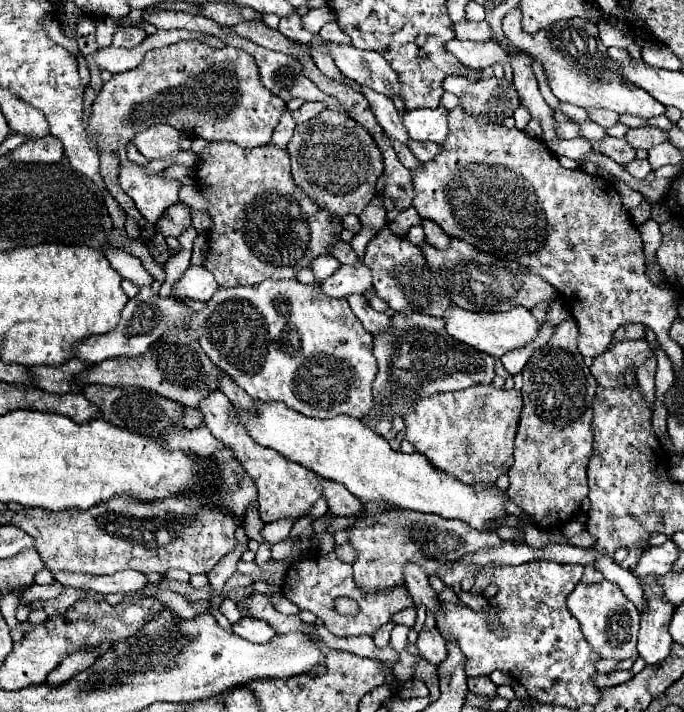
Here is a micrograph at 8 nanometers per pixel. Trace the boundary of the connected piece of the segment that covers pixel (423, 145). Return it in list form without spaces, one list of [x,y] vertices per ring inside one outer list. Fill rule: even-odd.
[[[411,142],[411,144],[409,144],[409,150],[411,150],[421,162],[431,162],[431,160],[443,150],[443,146],[441,146],[441,144],[435,144],[435,142]]]

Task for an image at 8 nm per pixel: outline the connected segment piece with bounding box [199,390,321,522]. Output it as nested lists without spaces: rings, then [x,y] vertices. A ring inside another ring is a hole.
[[[219,390],[209,392],[209,396],[205,396],[199,402],[199,410],[203,412],[205,424],[211,428],[211,434],[235,452],[237,460],[243,464],[247,474],[255,480],[257,492],[259,492],[261,520],[275,522],[279,518],[299,518],[299,516],[309,514],[309,510],[313,508],[313,502],[321,496],[319,476],[295,462],[289,462],[277,450],[263,448],[255,440],[251,440],[251,436],[247,436],[245,428],[239,422],[235,422],[235,416],[231,414],[229,408],[231,408],[231,402]]]

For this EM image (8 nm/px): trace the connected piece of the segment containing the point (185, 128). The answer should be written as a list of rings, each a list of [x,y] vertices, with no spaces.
[[[183,40],[167,48],[157,48],[147,52],[143,62],[129,72],[113,74],[113,78],[103,84],[101,92],[95,98],[87,126],[95,136],[99,154],[101,152],[115,154],[121,144],[131,142],[135,134],[139,134],[141,130],[153,124],[169,124],[187,136],[193,138],[199,136],[209,142],[233,142],[241,148],[255,148],[255,146],[265,146],[271,140],[273,128],[279,124],[283,110],[285,110],[285,102],[273,96],[263,86],[257,76],[257,64],[247,52],[237,50],[233,46],[211,48],[203,42]]]

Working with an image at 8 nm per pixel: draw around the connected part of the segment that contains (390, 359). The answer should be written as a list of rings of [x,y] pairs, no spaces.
[[[395,312],[391,316],[391,328],[373,336],[373,356],[377,358],[379,370],[373,380],[375,402],[371,406],[369,418],[363,420],[367,426],[375,424],[379,416],[389,420],[395,416],[403,418],[419,398],[431,396],[435,392],[453,392],[475,384],[493,382],[493,356],[453,340],[445,332],[441,320],[443,318],[435,318],[423,312],[411,312],[407,316]]]

